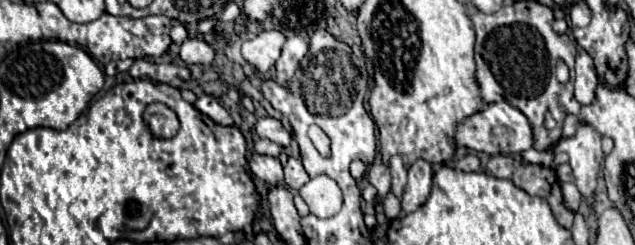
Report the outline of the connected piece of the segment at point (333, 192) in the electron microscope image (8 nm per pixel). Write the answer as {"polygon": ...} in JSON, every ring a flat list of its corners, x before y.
{"polygon":[[316,176,300,188,302,200,308,204,310,212,318,218,330,218,340,212,342,192,338,184,328,176]]}

